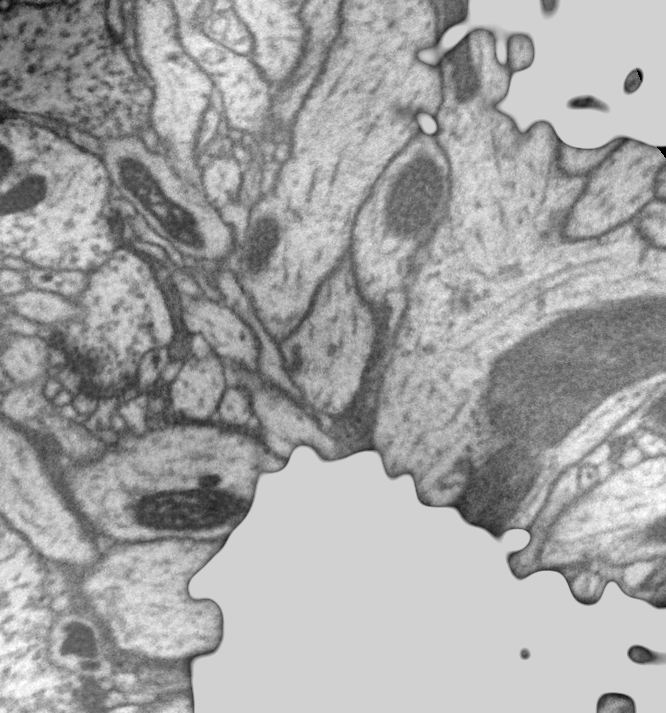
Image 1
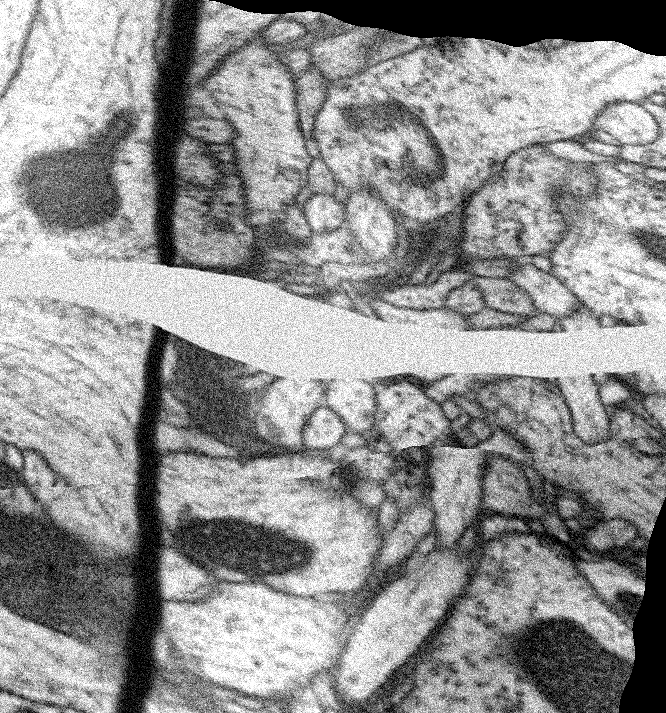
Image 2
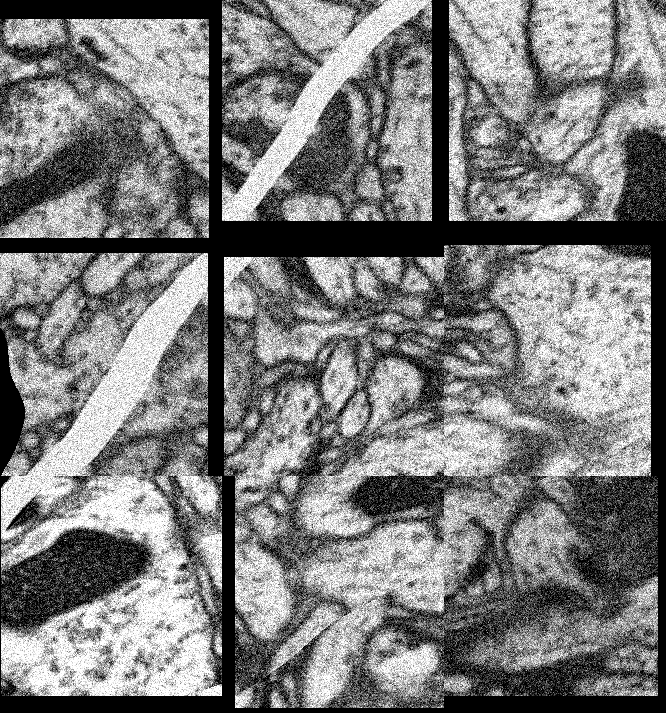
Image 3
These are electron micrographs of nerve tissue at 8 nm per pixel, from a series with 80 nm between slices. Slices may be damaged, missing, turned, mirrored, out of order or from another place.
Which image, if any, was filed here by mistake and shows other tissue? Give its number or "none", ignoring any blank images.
none

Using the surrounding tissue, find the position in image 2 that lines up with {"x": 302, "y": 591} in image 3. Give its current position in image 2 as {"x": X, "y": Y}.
{"x": 325, "y": 657}

